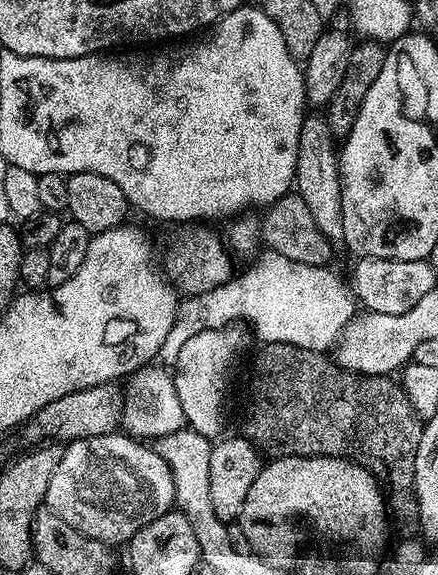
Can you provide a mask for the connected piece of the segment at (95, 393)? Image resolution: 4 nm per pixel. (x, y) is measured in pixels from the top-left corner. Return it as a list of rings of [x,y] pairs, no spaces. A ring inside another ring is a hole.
[[[111,383],[72,391],[72,395],[64,395],[64,399],[40,407],[40,411],[33,413],[30,420],[21,426],[20,433],[28,440],[34,441],[30,443],[46,443],[51,439],[69,443],[113,433],[119,428],[122,420],[123,394],[118,387],[117,384]]]

